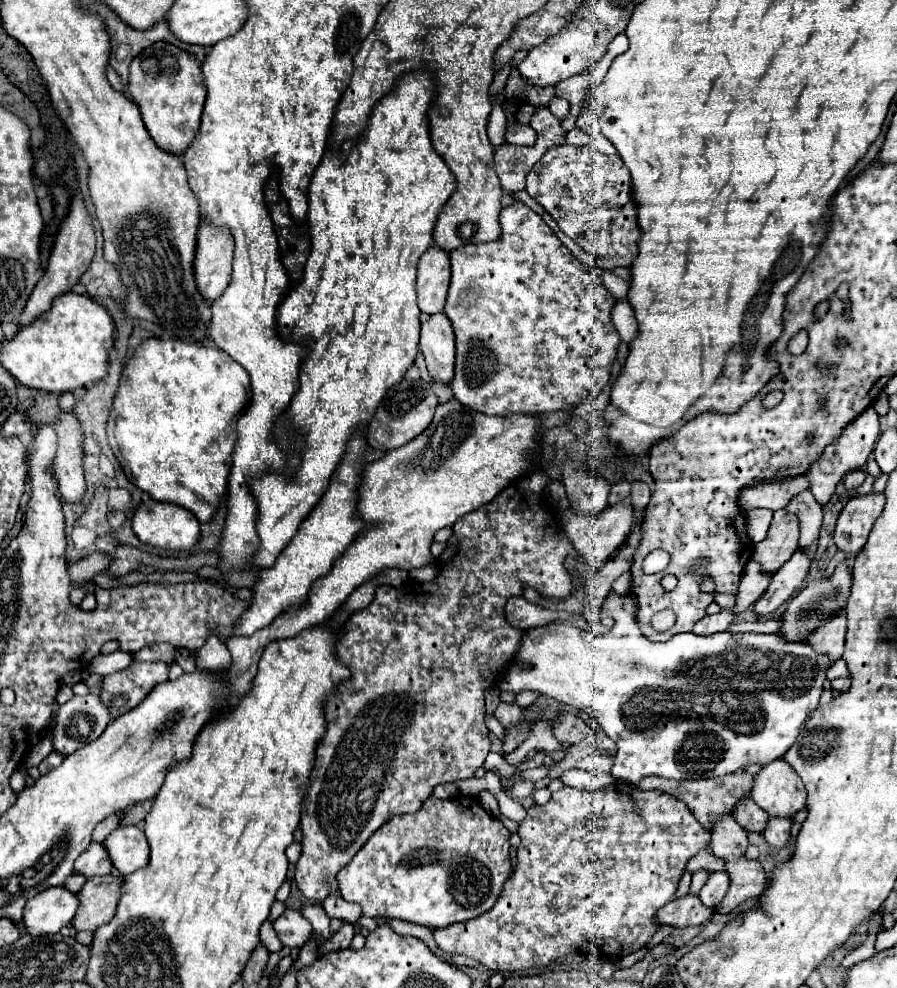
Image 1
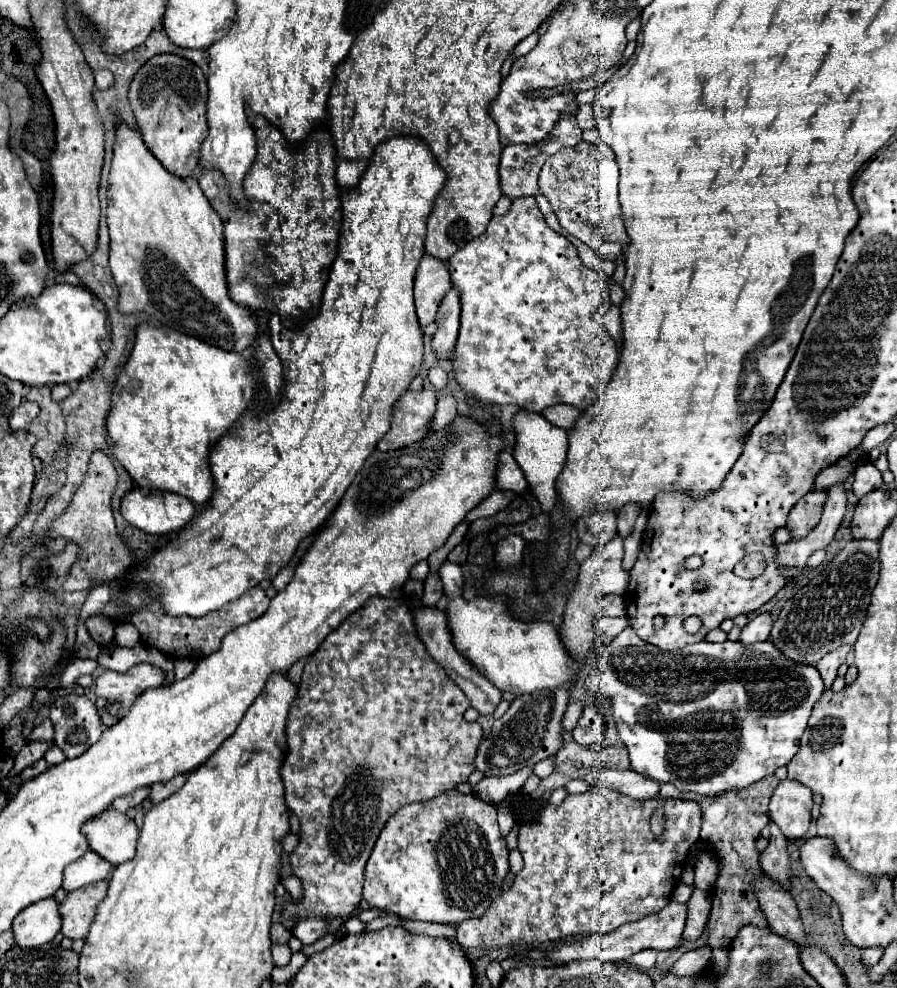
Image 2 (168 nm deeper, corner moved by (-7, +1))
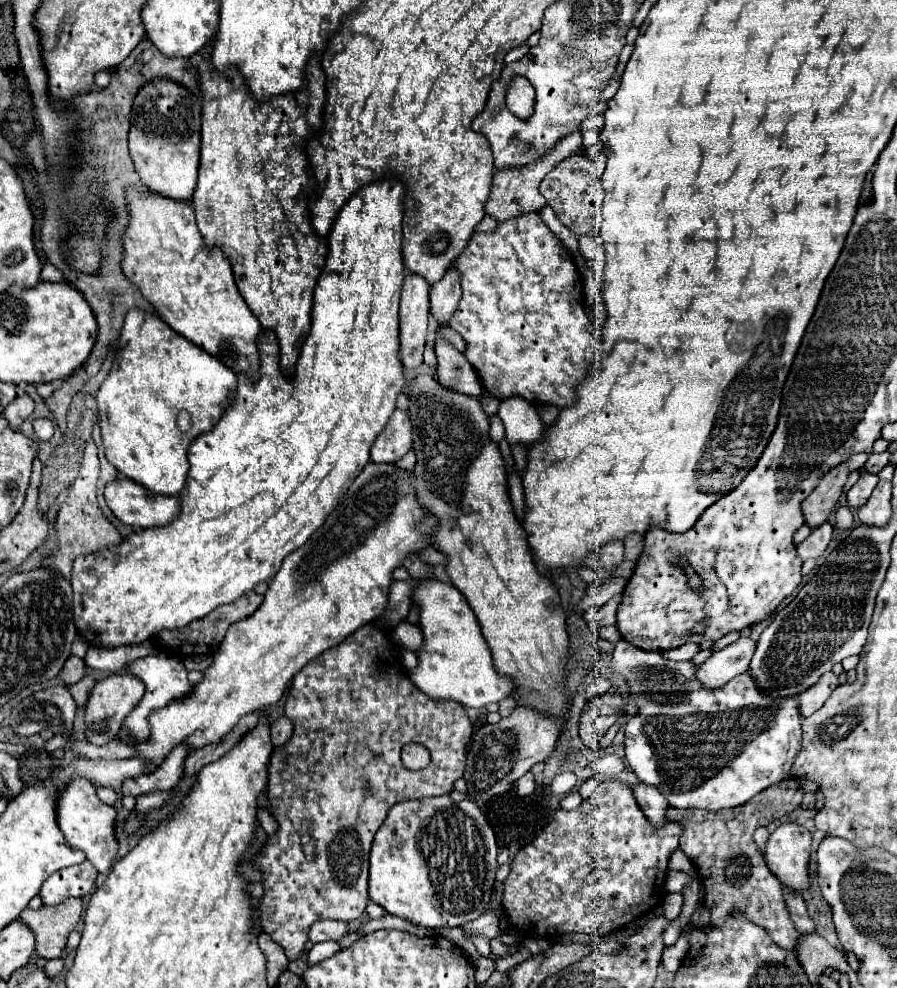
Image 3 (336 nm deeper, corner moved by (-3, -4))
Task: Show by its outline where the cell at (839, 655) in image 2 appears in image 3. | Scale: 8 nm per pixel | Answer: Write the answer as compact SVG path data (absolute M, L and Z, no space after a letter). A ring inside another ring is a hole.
M833 671L823 673L815 685L811 685L809 689L803 691L803 695L799 695L801 715L807 717L807 715L815 713L817 709L821 709L837 685L839 685L839 681L837 681L837 675Z

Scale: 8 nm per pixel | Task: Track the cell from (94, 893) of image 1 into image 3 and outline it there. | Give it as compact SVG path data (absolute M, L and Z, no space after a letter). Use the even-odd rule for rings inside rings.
M71 897L59 905L45 905L37 911L27 907L19 917L37 933L37 953L45 959L55 959L63 953L69 933L75 931L81 915L83 899Z

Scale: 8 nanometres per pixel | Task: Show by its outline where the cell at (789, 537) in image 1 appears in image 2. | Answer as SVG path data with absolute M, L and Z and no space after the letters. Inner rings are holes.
M819 488L819 490L811 490L807 494L807 498L801 498L791 514L789 514L789 522L787 528L793 532L793 540L799 540L803 536L809 534L809 530L813 530L819 520L821 520L821 512L827 500L827 490L829 488Z

